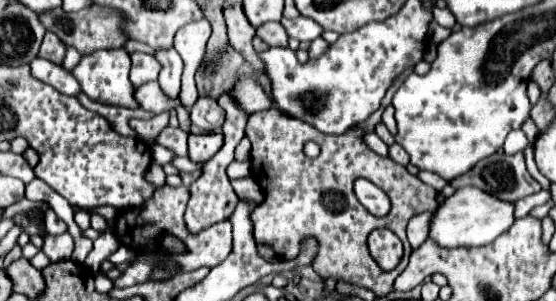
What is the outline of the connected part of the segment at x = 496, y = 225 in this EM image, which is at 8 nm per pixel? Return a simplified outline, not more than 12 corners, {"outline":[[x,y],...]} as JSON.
{"outline":[[460,188],[432,214],[440,248],[484,246],[510,228],[514,204]]}

